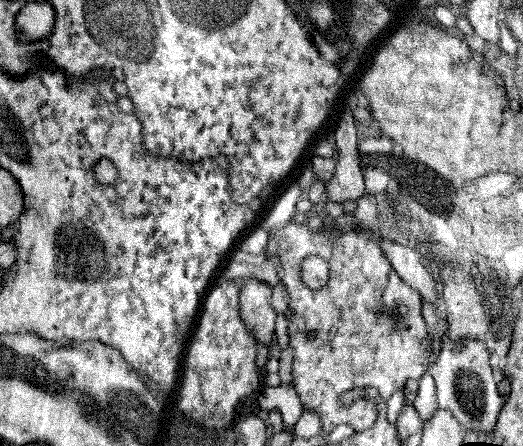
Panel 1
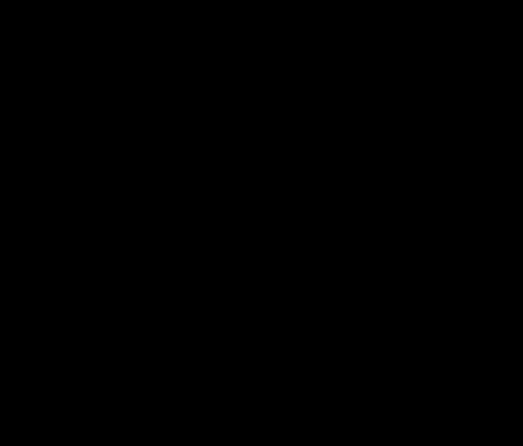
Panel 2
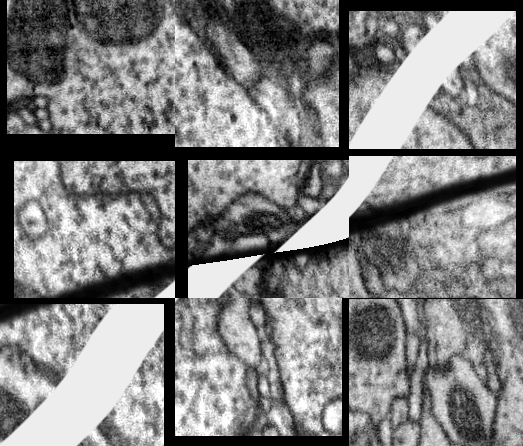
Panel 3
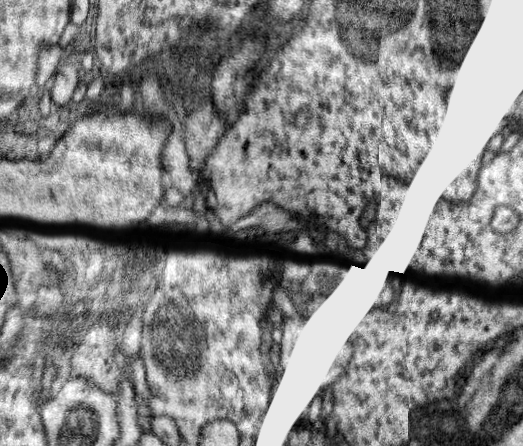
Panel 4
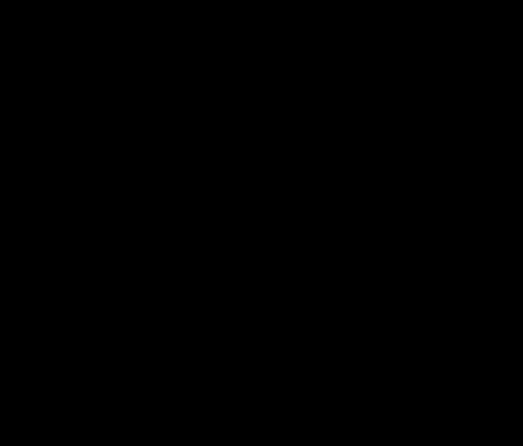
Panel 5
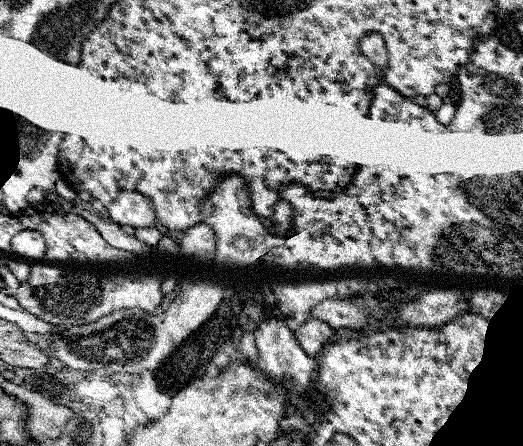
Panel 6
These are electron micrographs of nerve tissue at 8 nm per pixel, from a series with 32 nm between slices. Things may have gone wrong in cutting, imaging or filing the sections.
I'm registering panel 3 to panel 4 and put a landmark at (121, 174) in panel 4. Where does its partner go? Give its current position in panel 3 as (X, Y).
(402, 171)

